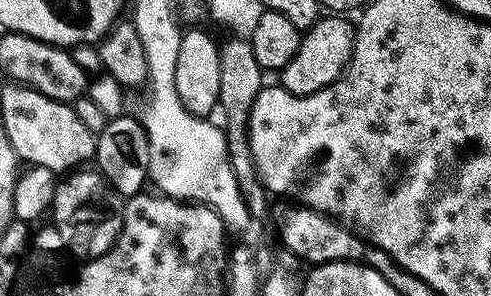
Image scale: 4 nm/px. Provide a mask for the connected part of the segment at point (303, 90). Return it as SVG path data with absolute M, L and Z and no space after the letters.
M319 17L300 37L293 60L289 60L289 64L285 64L285 68L278 71L278 85L291 94L301 95L312 94L337 81L351 61L351 53L355 47L355 26L352 19L350 22L347 18L350 17Z

